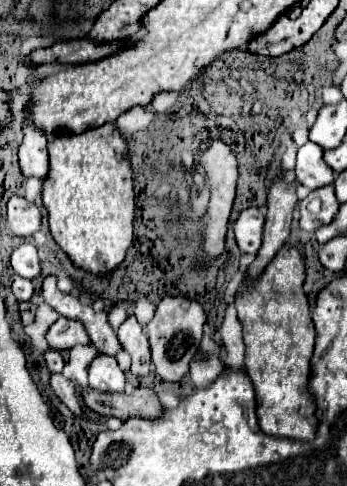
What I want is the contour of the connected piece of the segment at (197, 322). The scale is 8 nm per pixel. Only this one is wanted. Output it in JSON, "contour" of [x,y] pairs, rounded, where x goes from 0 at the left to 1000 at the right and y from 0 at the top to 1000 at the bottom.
{"contour":[[[476,609],[458,621],[447,654],[418,671],[418,679],[435,708],[435,745],[447,749],[452,770],[476,786],[522,786],[527,774],[545,765],[545,745],[573,720],[591,663],[597,650],[562,617],[539,617],[522,609]]]}

